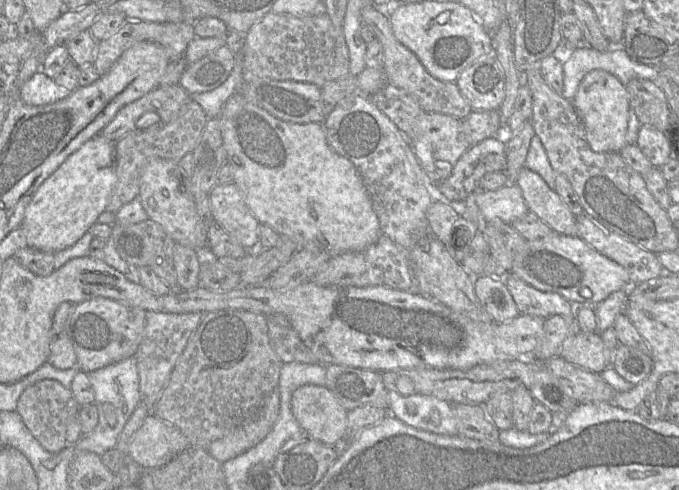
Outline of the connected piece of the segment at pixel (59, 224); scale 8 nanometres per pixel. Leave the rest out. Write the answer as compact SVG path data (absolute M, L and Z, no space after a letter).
M98 134L86 141L72 153L38 188L25 209L21 226L30 247L45 252L57 253L74 245L97 222L98 216L106 211L113 188L117 182L115 171L115 142Z

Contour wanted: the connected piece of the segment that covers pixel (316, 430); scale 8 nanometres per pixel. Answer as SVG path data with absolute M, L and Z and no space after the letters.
M326 386L297 388L291 410L303 432L325 445L335 445L346 434L348 411Z

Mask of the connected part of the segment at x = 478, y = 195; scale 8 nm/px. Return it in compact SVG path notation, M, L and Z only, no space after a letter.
M509 183L497 190L477 189L473 193L481 214L481 222L501 221L511 224L529 211L522 191L516 183Z

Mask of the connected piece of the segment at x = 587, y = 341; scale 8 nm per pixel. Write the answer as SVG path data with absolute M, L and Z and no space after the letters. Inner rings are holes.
M574 332L563 343L558 357L567 362L600 374L612 367L614 351L608 348L597 333Z

